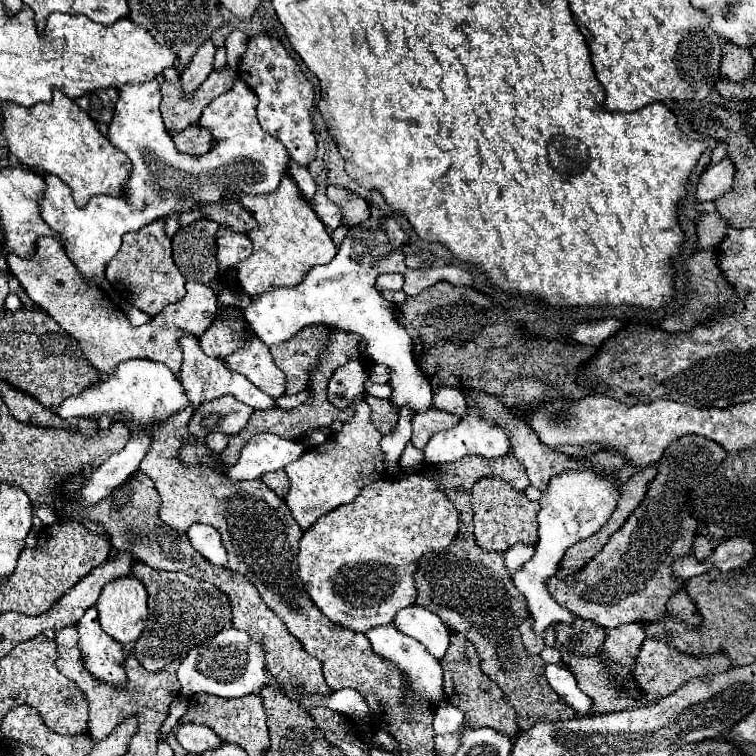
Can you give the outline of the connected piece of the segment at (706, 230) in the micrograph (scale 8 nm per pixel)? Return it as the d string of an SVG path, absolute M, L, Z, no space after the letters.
M706 213L698 219L698 239L702 249L716 249L728 235L728 223L720 213Z

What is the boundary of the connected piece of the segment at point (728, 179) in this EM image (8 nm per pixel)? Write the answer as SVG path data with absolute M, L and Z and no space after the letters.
M724 157L720 163L708 167L698 183L696 199L698 201L714 201L730 191L734 183L734 161Z

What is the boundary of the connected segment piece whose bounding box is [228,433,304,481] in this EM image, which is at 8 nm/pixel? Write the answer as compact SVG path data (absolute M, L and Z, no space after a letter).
M272 433L254 435L240 451L238 463L228 469L230 479L258 479L266 471L284 469L290 461L302 455L304 445L288 441Z

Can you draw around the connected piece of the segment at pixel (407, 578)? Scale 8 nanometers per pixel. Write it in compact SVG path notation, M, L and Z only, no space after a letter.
M408 475L396 481L374 481L358 493L358 497L342 505L328 515L322 515L314 527L306 529L300 539L298 553L298 575L304 583L306 593L314 605L334 623L366 633L374 627L392 623L394 615L412 605L416 599L416 587L412 573L420 555L428 551L442 551L452 543L458 533L458 511L454 505L440 495L436 483L430 477Z

